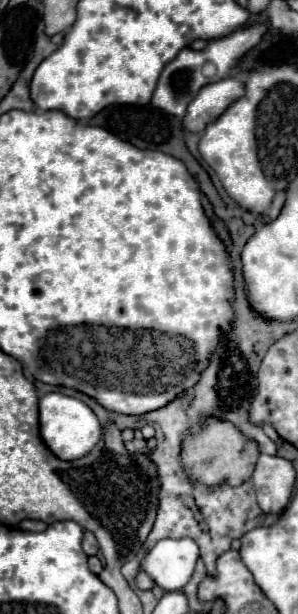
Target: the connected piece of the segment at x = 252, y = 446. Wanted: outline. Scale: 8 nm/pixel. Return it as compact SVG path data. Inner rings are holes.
M209 418L201 432L195 432L193 436L185 438L181 458L183 458L185 472L195 482L215 486L219 482L229 480L229 484L239 486L251 478L259 454L261 454L259 444L255 440L247 438L235 424Z

